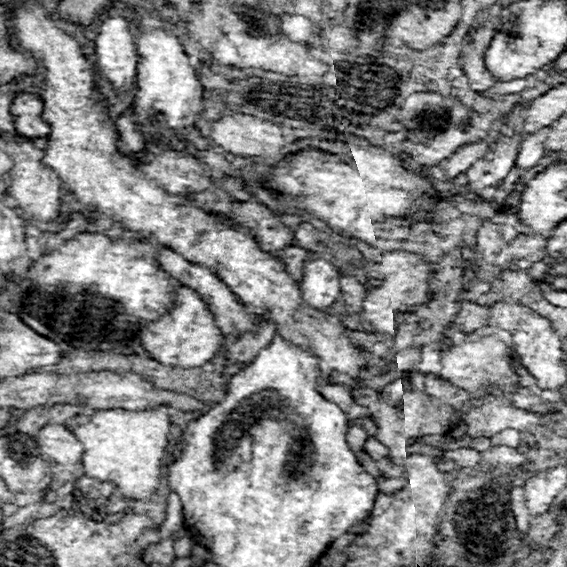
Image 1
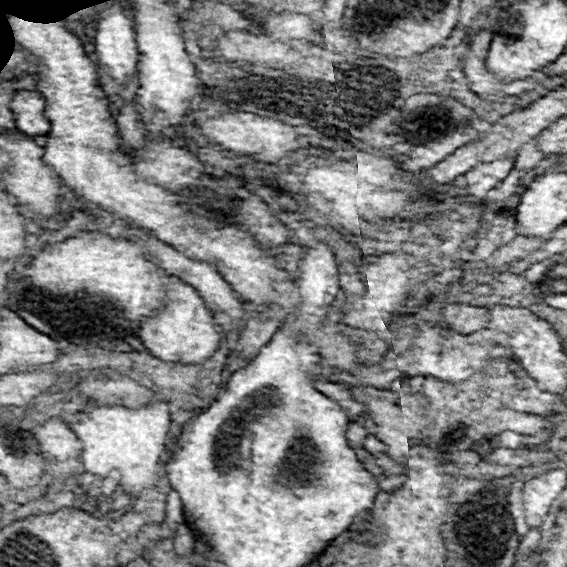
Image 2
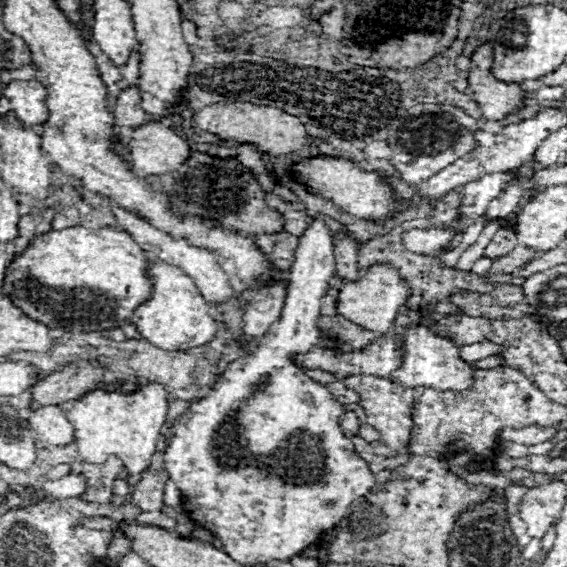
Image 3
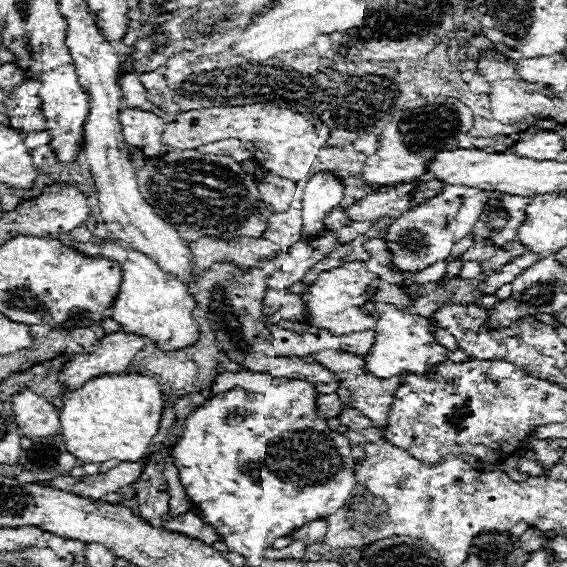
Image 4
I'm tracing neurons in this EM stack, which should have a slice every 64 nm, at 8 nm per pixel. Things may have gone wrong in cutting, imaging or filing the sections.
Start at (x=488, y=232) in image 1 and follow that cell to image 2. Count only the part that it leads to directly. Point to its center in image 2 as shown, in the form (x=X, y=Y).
(x=485, y=249)

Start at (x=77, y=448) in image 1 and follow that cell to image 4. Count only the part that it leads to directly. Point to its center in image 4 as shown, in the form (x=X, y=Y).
(x=37, y=418)

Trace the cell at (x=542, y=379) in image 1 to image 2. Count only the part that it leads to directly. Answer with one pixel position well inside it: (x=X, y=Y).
(x=534, y=343)

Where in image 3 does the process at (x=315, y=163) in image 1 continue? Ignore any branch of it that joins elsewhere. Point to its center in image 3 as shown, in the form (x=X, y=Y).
(x=360, y=193)

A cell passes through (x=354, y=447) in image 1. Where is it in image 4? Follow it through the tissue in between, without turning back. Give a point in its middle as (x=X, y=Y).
(x=329, y=406)

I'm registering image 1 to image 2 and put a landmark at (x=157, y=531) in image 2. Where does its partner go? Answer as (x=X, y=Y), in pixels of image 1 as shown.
(x=156, y=534)

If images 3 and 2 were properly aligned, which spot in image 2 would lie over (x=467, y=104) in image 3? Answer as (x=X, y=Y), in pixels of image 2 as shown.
(x=465, y=94)

